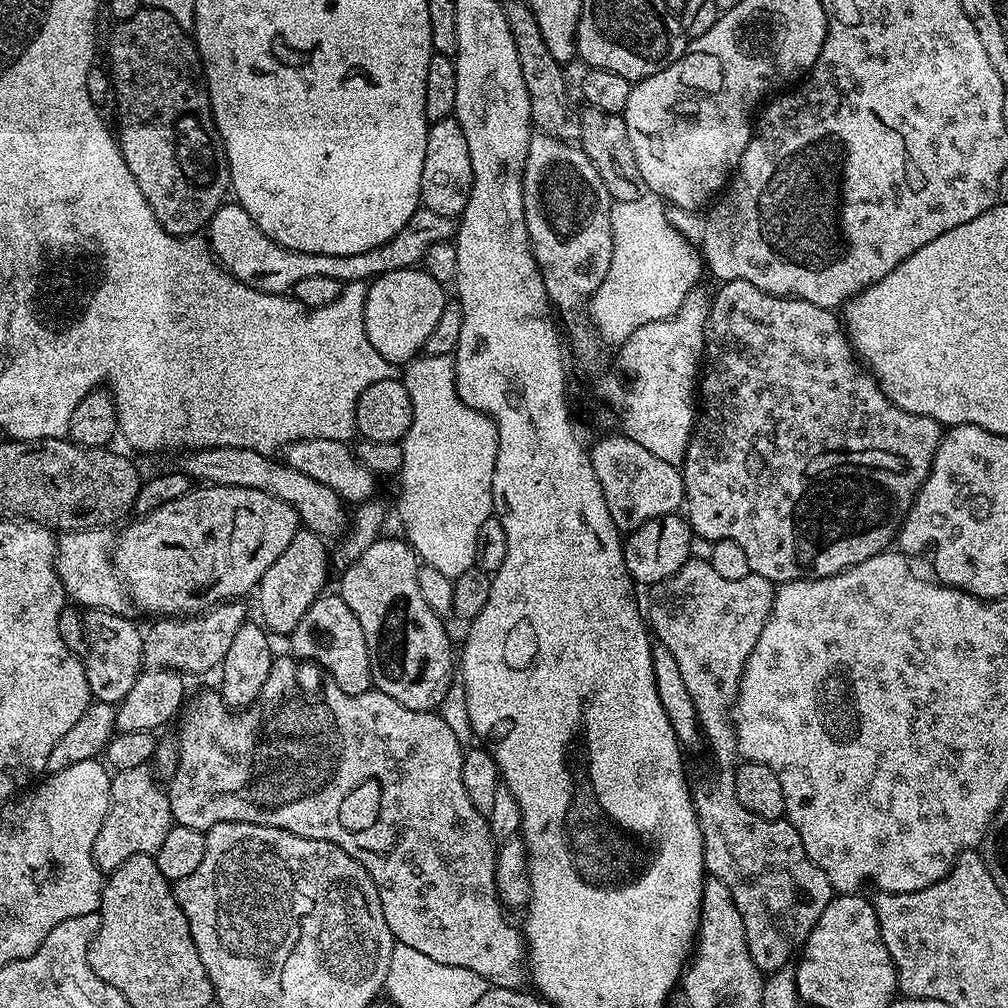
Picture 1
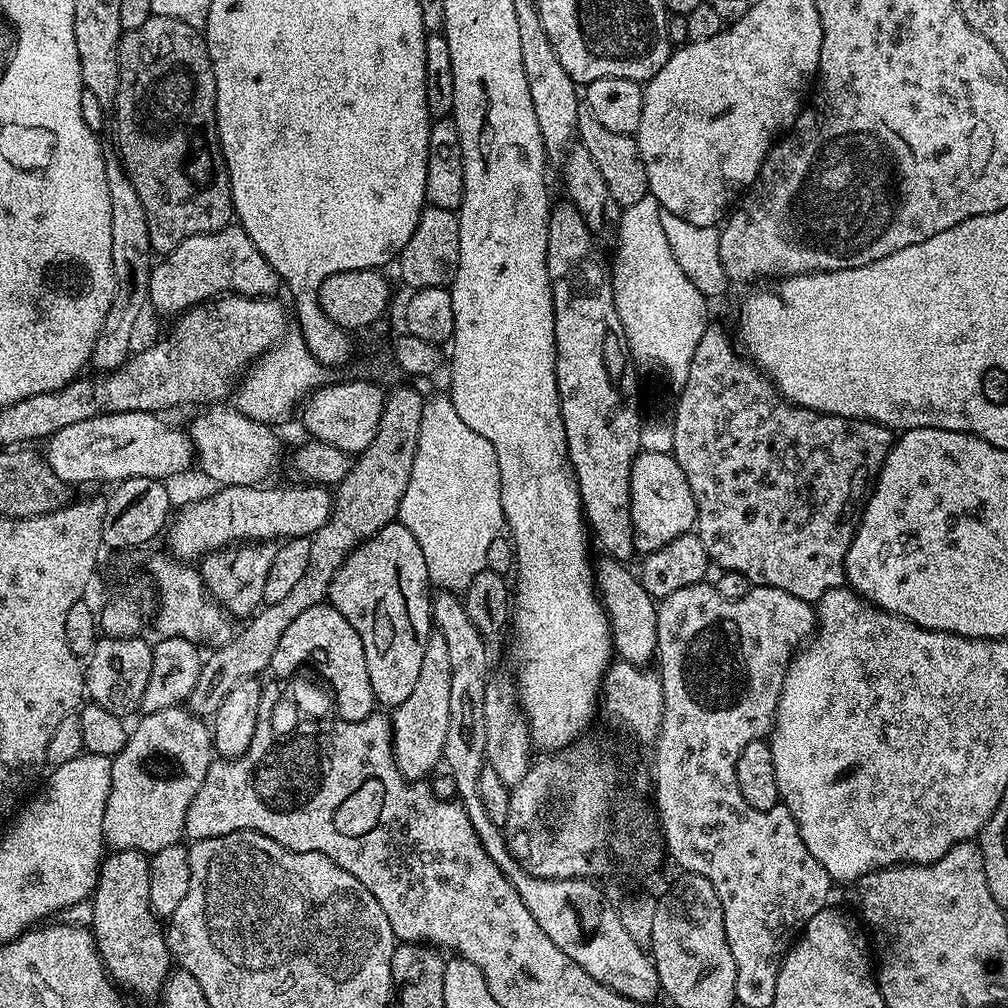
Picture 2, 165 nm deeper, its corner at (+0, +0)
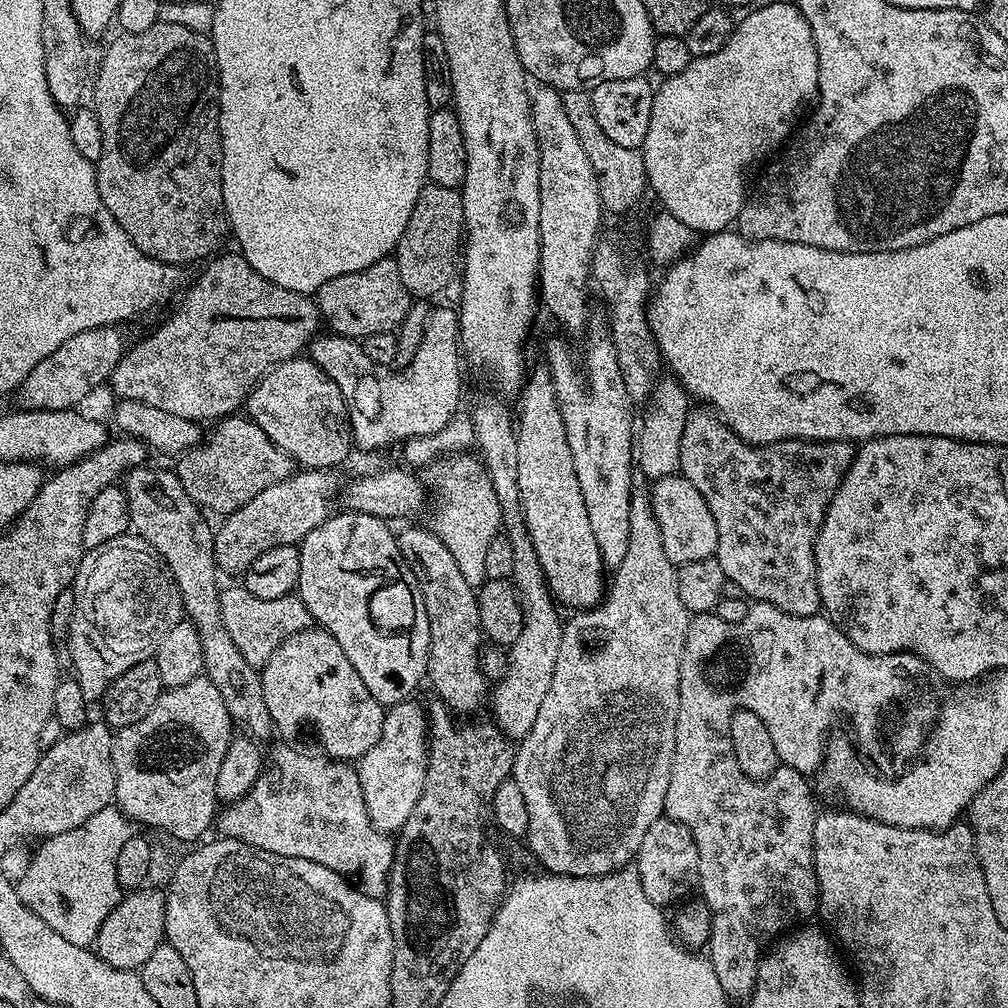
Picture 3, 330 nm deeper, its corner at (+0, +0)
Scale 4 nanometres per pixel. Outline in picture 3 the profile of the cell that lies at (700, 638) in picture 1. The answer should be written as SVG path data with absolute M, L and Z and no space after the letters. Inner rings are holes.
M756 602L749 607L746 618L742 618L742 622L734 622L733 624L722 622L722 618L718 618L712 612L701 612L689 619L686 646L684 647L682 664L678 674L676 745L674 746L674 758L670 766L670 786L666 786L664 816L676 823L681 823L682 826L686 826L697 844L698 890L700 888L701 892L699 892L699 895L704 903L708 905L712 915L712 933L706 945L706 955L714 966L714 974L718 974L718 983L721 984L722 990L727 994L729 1001L747 1001L756 985L758 966L765 949L781 934L811 921L808 919L812 915L815 917L818 912L816 871L812 865L812 839L814 838L814 822L818 815L818 807L816 808L811 794L808 793L808 784L804 780L783 780L783 775L780 774L771 776L768 780L746 778L746 774L742 774L742 770L738 770L738 762L734 758L734 750L730 742L732 715L743 708L754 710L758 714L758 718L762 718L766 730L770 730L770 738L774 741L774 750L778 750L781 761L785 765L789 764L796 772L812 772L815 768L817 771L824 762L826 741L829 739L829 737L827 738L828 731L831 730L832 724L838 723L839 720L849 720L852 723L853 737L851 736L851 739L854 741L859 755L863 759L865 756L878 771L885 772L888 775L885 777L892 778L903 773L921 755L922 749L936 723L938 699L936 700L931 686L928 685L928 676L930 677L930 669L921 656L916 656L912 652L891 652L890 654L875 656L869 652L858 650L858 646L854 646L854 642L850 642L850 638L846 638L846 634L842 634L842 630L838 625L823 614L795 616L778 610L778 606Z

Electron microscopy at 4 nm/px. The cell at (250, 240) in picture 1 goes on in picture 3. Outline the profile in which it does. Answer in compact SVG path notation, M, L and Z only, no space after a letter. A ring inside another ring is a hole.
M107 324L105 328L82 330L82 334L74 334L74 338L66 338L54 354L42 358L30 374L20 383L14 393L19 407L26 412L34 410L62 410L63 412L75 409L100 383L111 381L112 371L124 357L123 327Z

